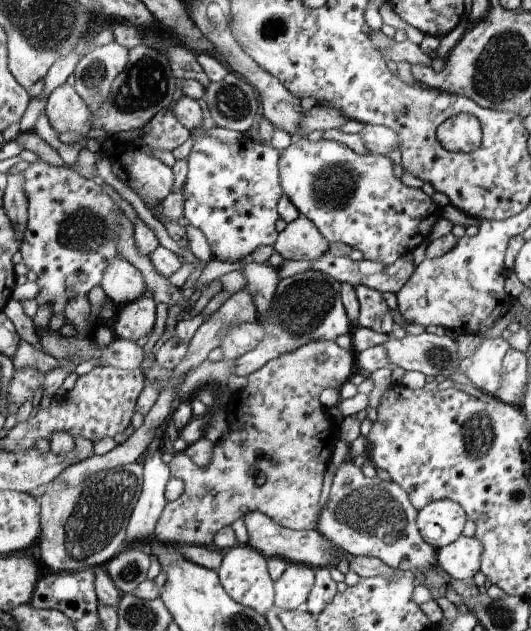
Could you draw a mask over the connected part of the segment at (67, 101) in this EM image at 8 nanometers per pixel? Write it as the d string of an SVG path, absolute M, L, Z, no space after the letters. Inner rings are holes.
M68 83L51 92L45 105L46 115L55 132L87 136L91 130L90 106Z

